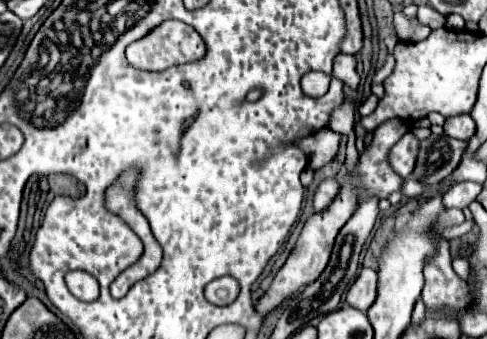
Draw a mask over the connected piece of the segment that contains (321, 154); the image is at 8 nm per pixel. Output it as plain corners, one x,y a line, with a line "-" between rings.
326,128
326,130
320,130
320,132
308,136
308,138
300,138
298,144
306,152
312,170
318,170
324,164
328,164
334,158
334,154
338,152
340,134

